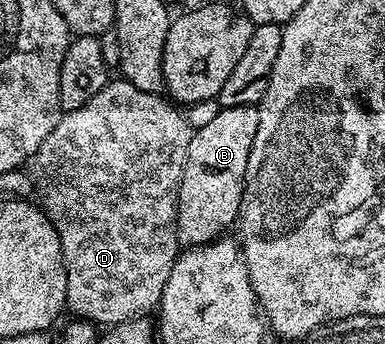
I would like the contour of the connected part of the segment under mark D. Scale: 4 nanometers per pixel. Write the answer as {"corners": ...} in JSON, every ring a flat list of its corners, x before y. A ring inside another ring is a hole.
{"corners":[[111,79,105,84,103,91,99,91,99,95,95,95,90,101,83,103,83,107,62,112,59,123,55,123,55,131,51,131,51,135,47,135,47,139,43,139,43,143,33,154,31,176,35,186,35,197,39,202,39,207,47,215,47,219,53,224,59,235,65,274,67,275,65,309,68,312,73,312,74,318,92,321,98,327,112,327,124,321,130,321,132,317,152,314,152,309,154,312,160,306,163,287,167,287,167,275,171,275,171,267,179,256,177,192,183,175,183,163,187,159,187,147,191,143,193,135,194,130,190,126,188,116,176,104,170,103,164,96,139,91,139,87,135,87,127,80]]}

